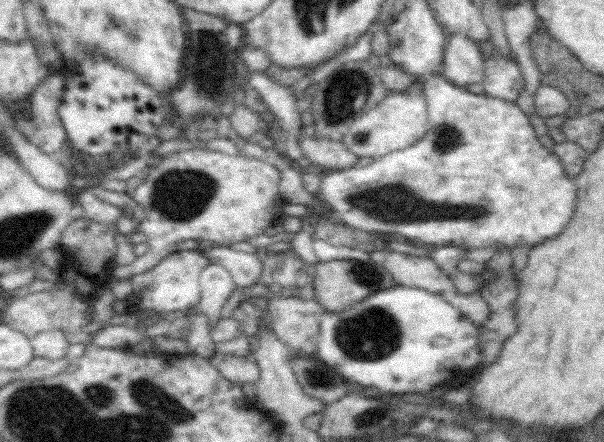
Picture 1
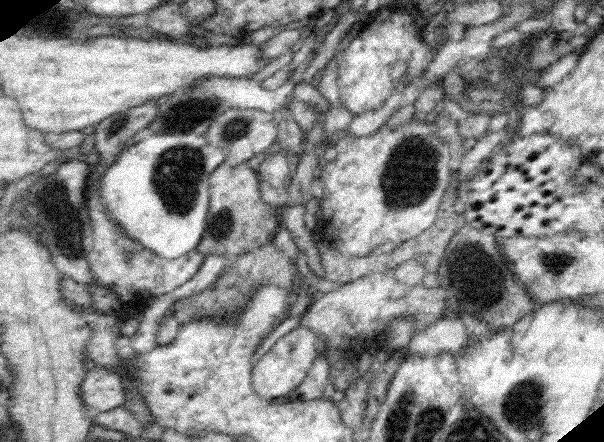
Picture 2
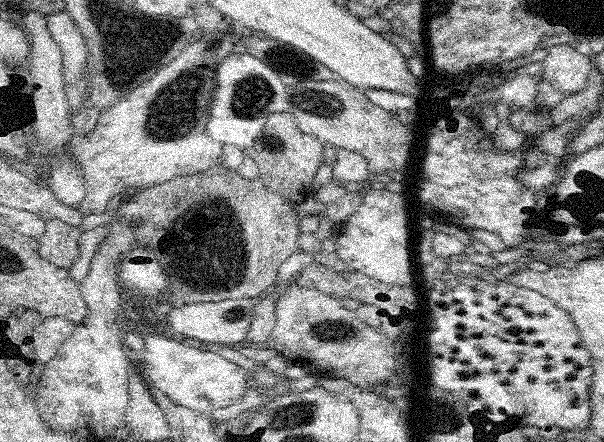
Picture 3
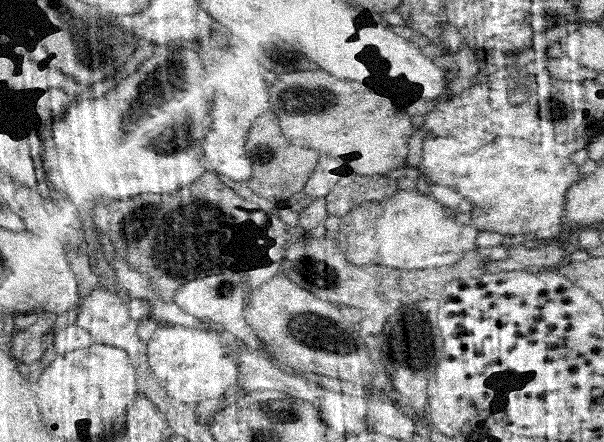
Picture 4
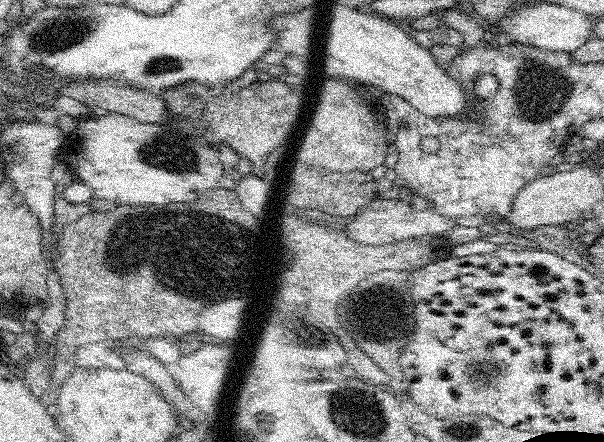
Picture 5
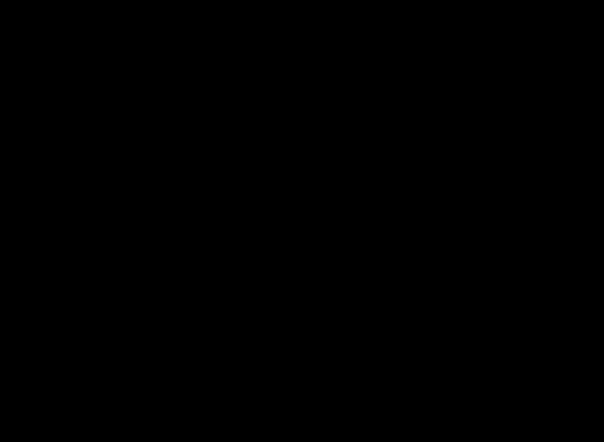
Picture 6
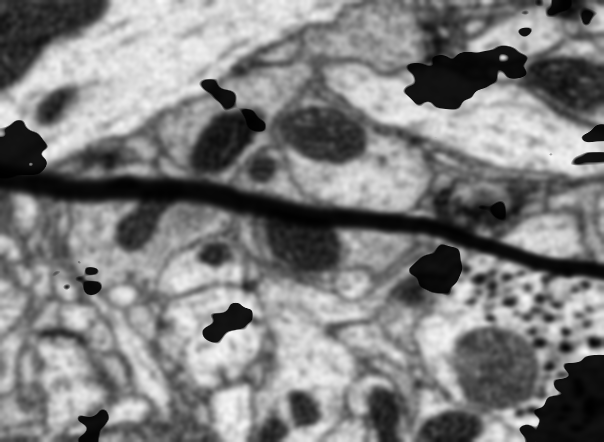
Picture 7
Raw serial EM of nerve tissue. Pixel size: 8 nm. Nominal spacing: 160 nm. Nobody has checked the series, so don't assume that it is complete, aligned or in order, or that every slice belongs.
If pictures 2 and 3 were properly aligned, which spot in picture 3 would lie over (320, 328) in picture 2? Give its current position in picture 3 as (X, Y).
(271, 316)

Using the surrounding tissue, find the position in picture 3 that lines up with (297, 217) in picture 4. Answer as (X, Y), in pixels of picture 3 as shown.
(311, 218)

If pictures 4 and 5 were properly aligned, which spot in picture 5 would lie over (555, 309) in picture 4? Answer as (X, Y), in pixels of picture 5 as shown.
(549, 286)

